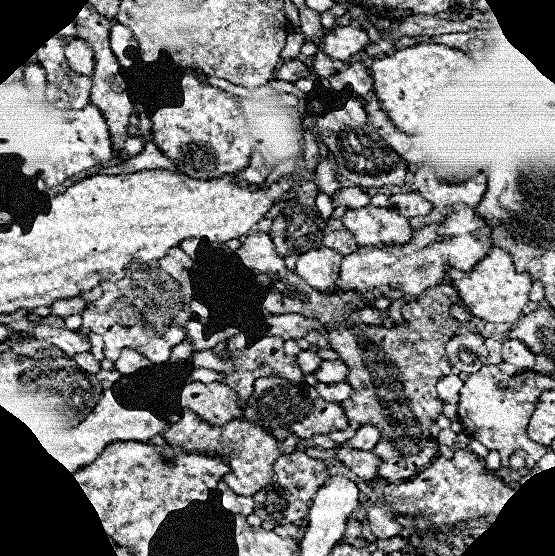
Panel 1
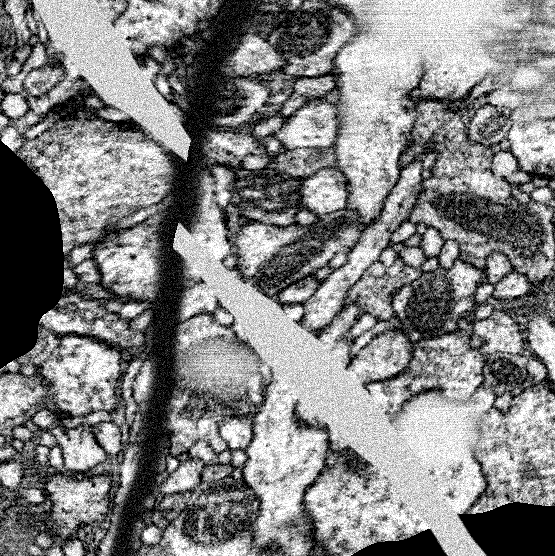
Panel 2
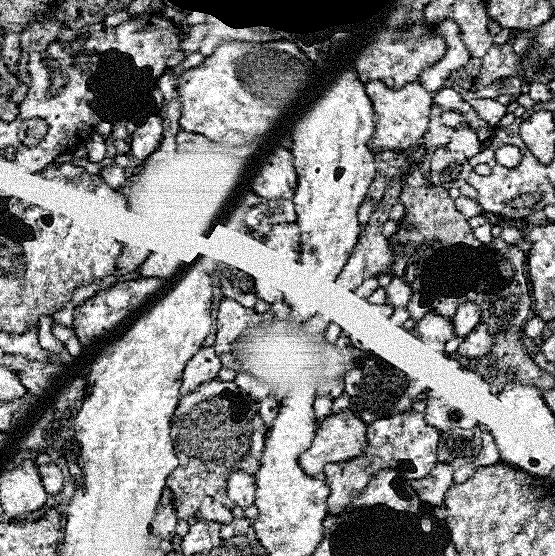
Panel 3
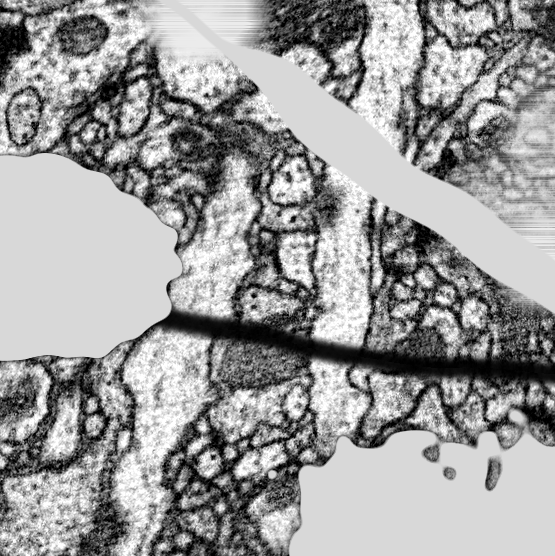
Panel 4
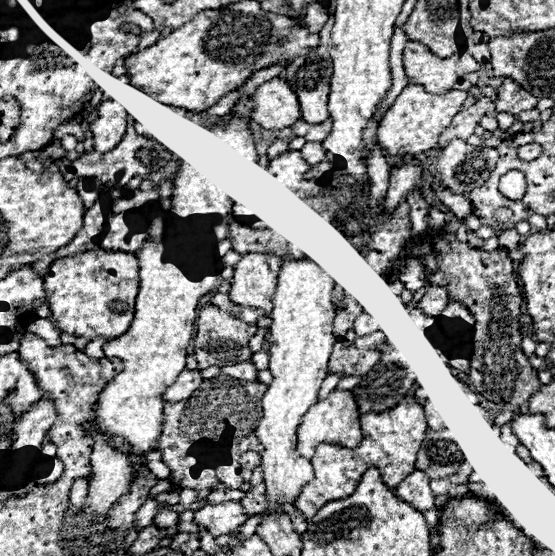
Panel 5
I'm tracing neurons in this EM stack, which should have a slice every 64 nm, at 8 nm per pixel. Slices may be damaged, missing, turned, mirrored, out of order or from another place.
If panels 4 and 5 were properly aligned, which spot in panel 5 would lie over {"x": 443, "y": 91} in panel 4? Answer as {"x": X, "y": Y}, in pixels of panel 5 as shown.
{"x": 415, "y": 135}

